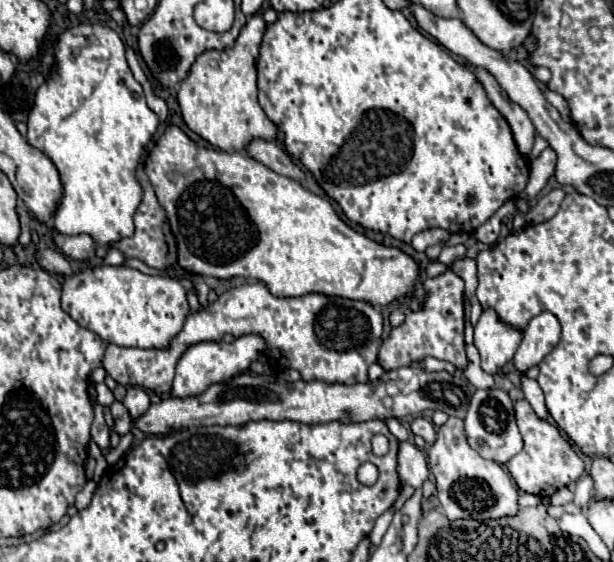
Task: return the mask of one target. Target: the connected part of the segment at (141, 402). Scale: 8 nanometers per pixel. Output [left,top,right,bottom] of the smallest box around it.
[122,386,150,420]

